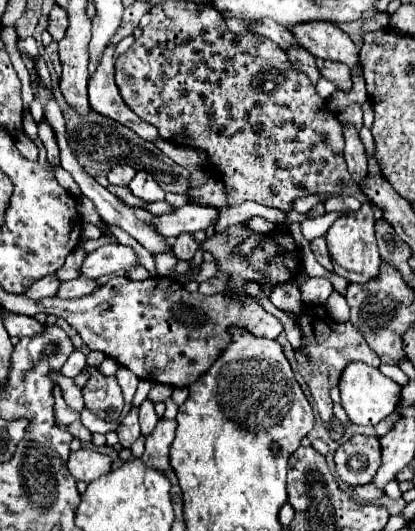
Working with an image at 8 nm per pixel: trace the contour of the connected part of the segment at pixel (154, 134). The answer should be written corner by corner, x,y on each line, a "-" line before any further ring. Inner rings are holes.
110,45
108,51
104,53
104,59
100,61
100,67
94,77
90,77
88,83
88,97
90,97
90,107
94,111
100,111
102,115
108,115
116,119
118,123
124,123
132,131
136,131
142,139
146,141
158,141
162,139
158,129
152,127
150,123
142,121
122,99
116,79
114,79
114,52
116,45

